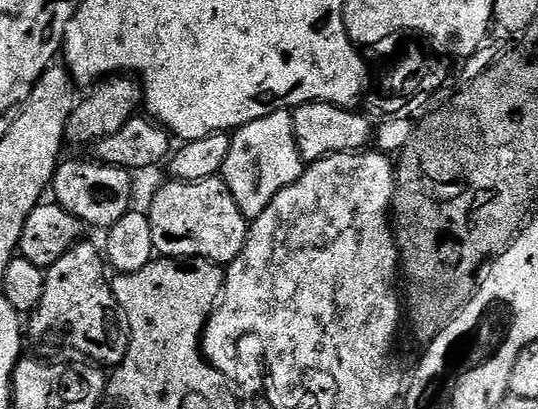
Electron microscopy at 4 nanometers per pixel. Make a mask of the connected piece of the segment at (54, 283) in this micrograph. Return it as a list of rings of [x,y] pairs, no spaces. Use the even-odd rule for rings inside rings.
[[[88,241],[76,243],[59,261],[55,261],[45,271],[45,288],[43,297],[39,305],[31,313],[30,321],[27,323],[27,335],[33,339],[38,339],[45,347],[70,347],[73,351],[78,351],[78,356],[92,361],[97,365],[116,365],[123,361],[123,357],[129,348],[129,337],[126,328],[123,326],[122,316],[110,280],[105,279],[105,269],[107,270],[106,260],[102,252],[97,252],[97,247]]]

